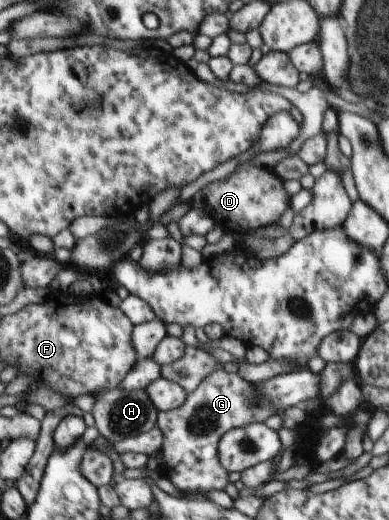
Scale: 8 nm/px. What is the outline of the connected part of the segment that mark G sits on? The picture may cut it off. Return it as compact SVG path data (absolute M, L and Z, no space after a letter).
M224 367L216 368L209 373L200 385L187 394L186 401L176 409L157 413L157 425L164 434L161 453L166 467L167 478L176 486L176 489L187 494L190 500L210 500L205 499L208 492L213 490L224 490L228 481L229 471L220 463L218 455L218 446L220 438L231 429L247 426L254 422L264 422L272 415L281 412L270 402L257 402L257 393L255 385L246 381L236 371L228 371Z

